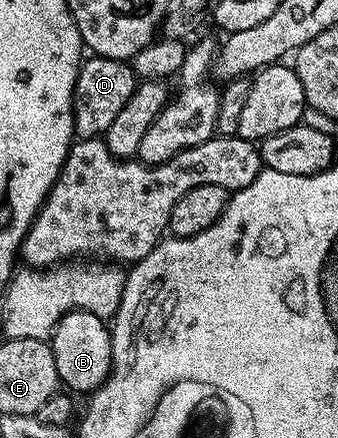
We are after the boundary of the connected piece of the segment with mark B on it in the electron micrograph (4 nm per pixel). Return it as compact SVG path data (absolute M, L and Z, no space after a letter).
M80 309L65 313L51 333L50 344L61 386L73 394L95 393L112 373L112 335L105 318Z

